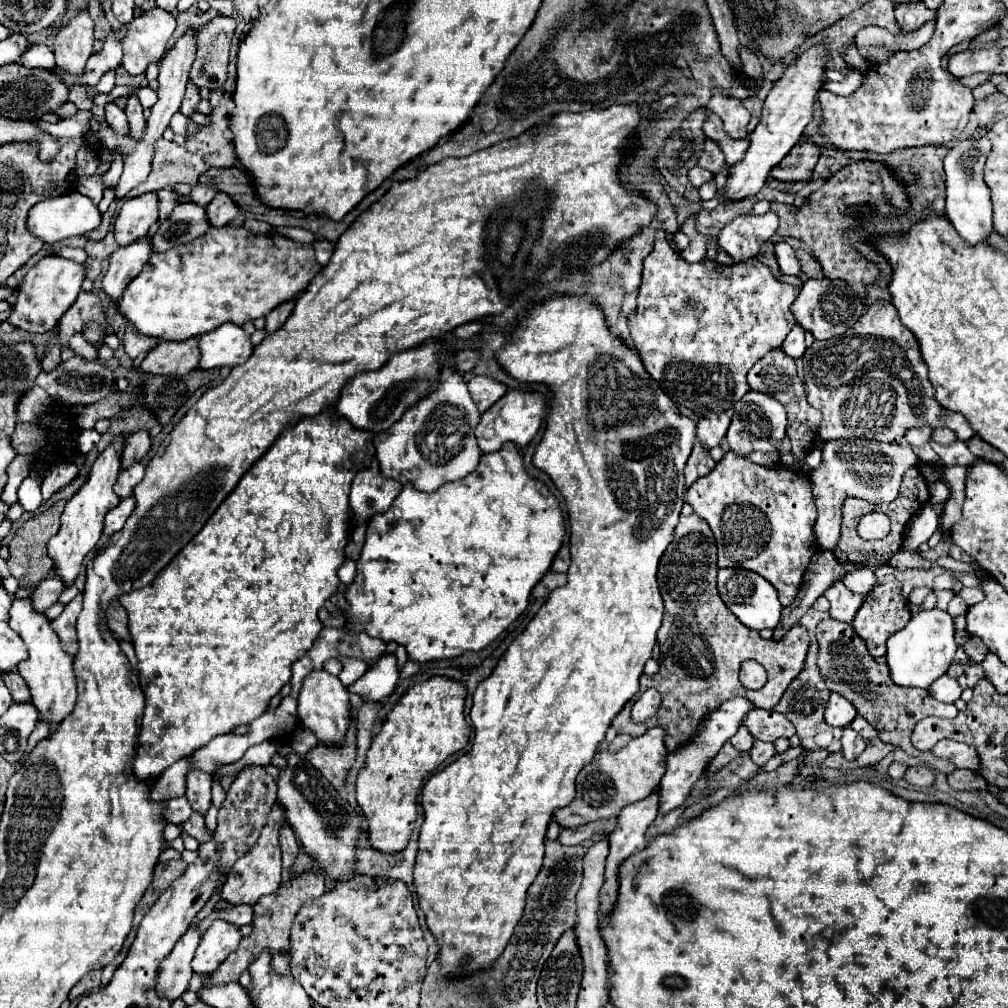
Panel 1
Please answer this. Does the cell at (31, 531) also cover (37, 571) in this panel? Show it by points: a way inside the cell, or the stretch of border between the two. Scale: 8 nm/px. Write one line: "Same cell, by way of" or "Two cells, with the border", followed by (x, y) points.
Same cell, by way of (36, 551)

